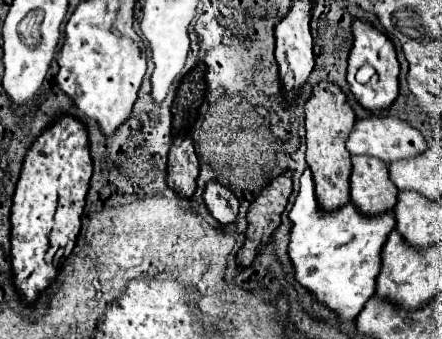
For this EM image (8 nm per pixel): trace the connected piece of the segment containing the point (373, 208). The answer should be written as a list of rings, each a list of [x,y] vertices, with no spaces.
[[[353,157],[351,201],[365,217],[391,211],[397,203],[397,193],[389,179],[387,165],[375,157]]]

